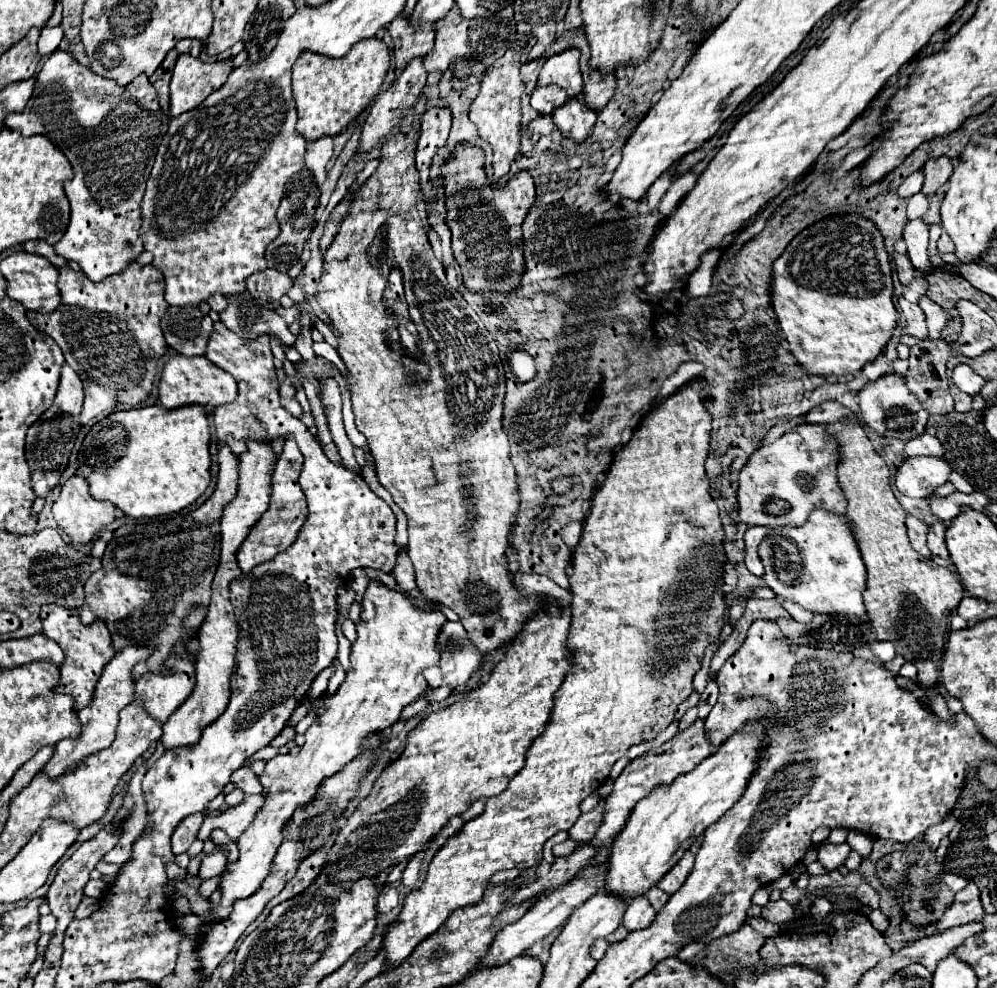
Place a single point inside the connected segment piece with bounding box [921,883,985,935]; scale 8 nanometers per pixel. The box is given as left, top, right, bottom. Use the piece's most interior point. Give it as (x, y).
(967, 907)

